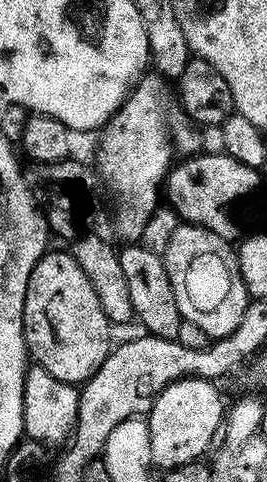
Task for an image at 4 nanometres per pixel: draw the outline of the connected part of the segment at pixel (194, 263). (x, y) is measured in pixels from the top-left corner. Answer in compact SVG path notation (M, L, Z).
M199 224L178 225L163 247L167 278L171 278L171 290L175 290L175 306L179 306L182 320L195 322L211 338L229 336L239 326L251 299L241 277L234 245L229 245L222 233Z

